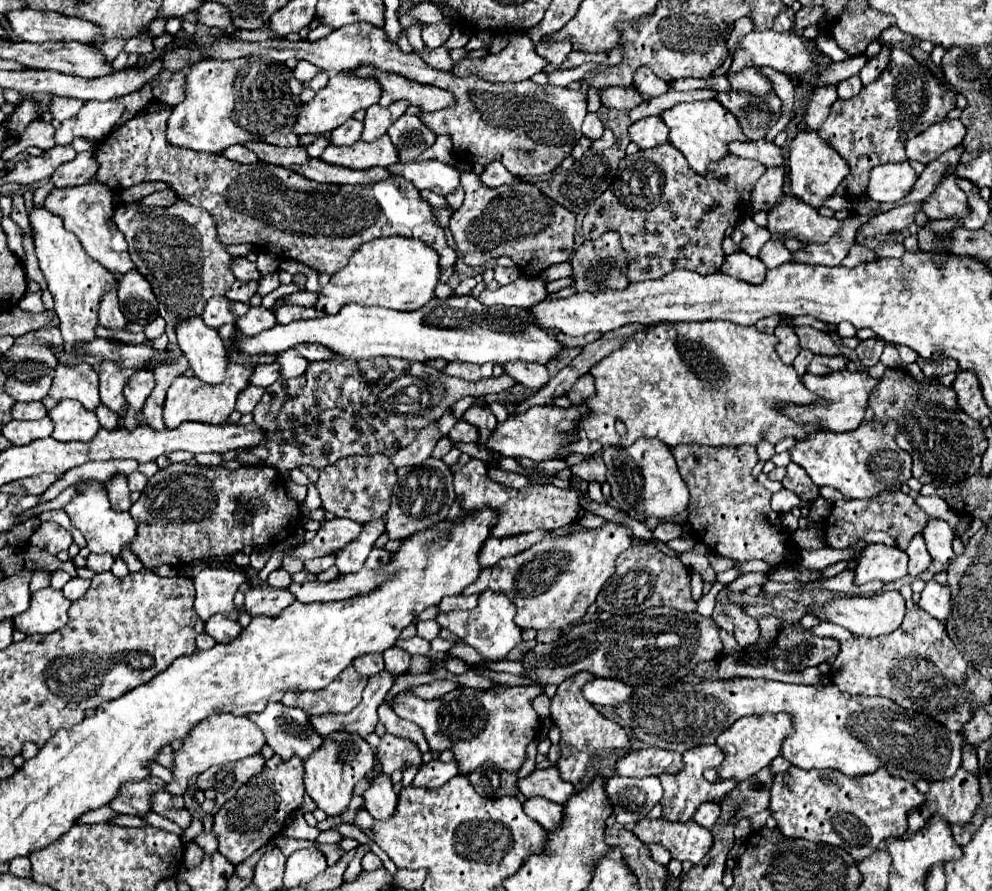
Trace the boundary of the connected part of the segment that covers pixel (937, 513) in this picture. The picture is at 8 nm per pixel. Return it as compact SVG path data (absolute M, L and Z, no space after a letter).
M919 495L917 497L917 501L915 501L929 517L937 517L937 519L943 519L943 521L947 521L949 525L951 525L951 529L957 533L957 529L959 529L959 513L955 513L941 497L923 497L923 495Z

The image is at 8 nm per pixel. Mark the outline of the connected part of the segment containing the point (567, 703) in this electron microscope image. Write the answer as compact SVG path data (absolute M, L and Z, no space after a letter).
M583 671L573 677L567 677L563 683L557 685L557 693L551 701L551 719L561 731L561 759L557 769L561 771L561 777L573 785L581 783L583 777L587 775L589 767L593 765L595 759L603 757L605 753L617 753L617 751L631 751L633 741L627 735L627 731L615 723L613 719L607 719L601 711L595 709L585 697L583 697L583 687L591 683L595 675Z

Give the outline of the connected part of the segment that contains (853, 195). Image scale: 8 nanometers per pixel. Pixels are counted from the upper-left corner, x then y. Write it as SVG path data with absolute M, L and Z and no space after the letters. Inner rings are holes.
M891 49L891 61L889 61L887 69L879 75L879 79L873 81L871 85L863 87L859 97L853 97L851 101L835 101L827 121L819 129L819 135L825 137L833 145L833 149L851 167L851 173L841 181L837 195L847 197L847 199L857 199L857 193L865 193L869 173L875 165L891 163L891 161L905 161L907 159L905 141L919 135L929 125L943 121L953 107L955 107L955 93L949 87L945 87L941 81L937 81L925 65L917 63L903 49Z

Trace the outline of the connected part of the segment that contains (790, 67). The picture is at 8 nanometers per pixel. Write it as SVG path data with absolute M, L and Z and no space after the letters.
M769 29L769 31L763 31L763 33L751 31L749 35L745 35L741 39L741 49L735 53L733 63L731 63L731 67L729 67L729 71L725 75L729 77L731 73L739 73L741 69L763 67L763 65L773 67L775 71L781 71L781 73L785 73L789 77L801 77L809 69L819 67L819 63L811 57L809 49L805 47L805 43L801 41L799 35L795 35L795 33L775 33L773 29Z

